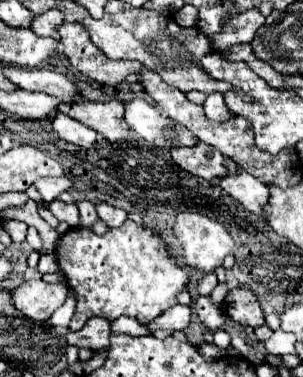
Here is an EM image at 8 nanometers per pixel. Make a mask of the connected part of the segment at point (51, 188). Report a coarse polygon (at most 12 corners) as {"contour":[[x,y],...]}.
{"contour":[[66,176],[44,178],[34,186],[46,202],[72,188]]}

